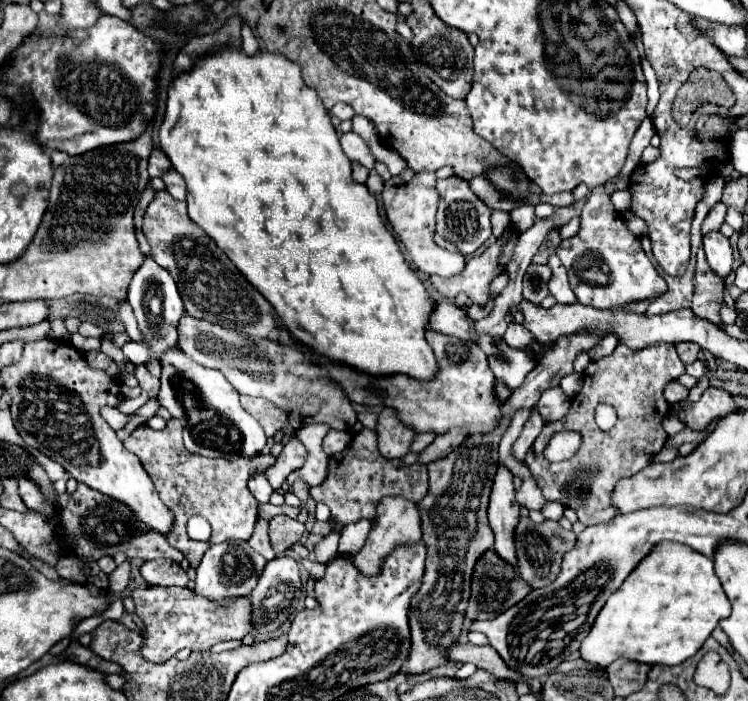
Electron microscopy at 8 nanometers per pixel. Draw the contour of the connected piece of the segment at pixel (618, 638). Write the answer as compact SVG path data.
M661 542L627 576L625 584L609 596L591 632L581 642L581 658L599 666L609 666L617 658L677 666L695 656L729 612L731 604L715 576L713 558L685 544Z

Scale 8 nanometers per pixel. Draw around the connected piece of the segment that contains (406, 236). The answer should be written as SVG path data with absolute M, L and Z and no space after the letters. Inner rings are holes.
M403 170L401 176L391 178L385 182L383 190L383 206L387 220L391 222L393 230L397 232L399 240L405 244L407 252L411 254L411 260L419 270L425 274L439 274L439 276L455 276L465 268L465 256L461 252L449 252L439 248L433 242L435 234L435 212L439 204L439 194L435 190L435 172L413 172L413 170Z

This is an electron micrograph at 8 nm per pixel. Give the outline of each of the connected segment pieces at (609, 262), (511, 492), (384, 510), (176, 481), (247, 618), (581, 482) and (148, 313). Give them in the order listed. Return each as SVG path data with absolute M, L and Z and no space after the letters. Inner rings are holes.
M605 184L595 186L587 200L589 202L585 202L583 212L581 212L579 234L563 240L557 248L557 256L569 274L569 284L571 284L577 300L581 304L593 306L593 308L619 308L619 306L639 302L639 300L653 300L653 298L661 296L663 292L667 292L665 280L659 276L659 272L655 270L655 266L651 264L647 254L641 250L639 238L635 238L629 232L625 220L617 220L617 212L611 204L611 196L609 196ZM587 254L599 258L607 266L609 282L605 286L589 284L581 278L581 274L577 270L577 262L581 258L585 258Z
M499 466L491 502L489 502L489 526L495 534L493 550L499 558L511 562L517 568L515 556L515 524L519 522L519 504L515 502L515 488L513 488L513 474Z
M387 496L377 502L377 516L373 520L373 528L365 540L365 546L353 556L355 566L367 574L373 576L379 572L383 558L395 548L395 544L405 542L417 542L421 538L421 520L419 520L419 508L413 500L403 500L401 496Z
M171 418L163 430L153 430L149 426L139 426L133 434L123 442L129 452L133 452L143 468L147 470L149 478L153 480L159 498L163 504L175 514L175 526L167 542L175 546L183 556L189 560L191 568L197 568L203 554L211 544L221 544L227 540L249 540L253 534L253 526L257 522L257 500L247 488L247 482L253 474L265 472L271 464L275 464L275 456L255 456L251 460L225 460L225 458L205 458L197 454L189 454L183 446L181 438L181 424L179 420ZM199 514L207 518L213 528L211 540L197 542L187 536L187 520Z
M177 586L135 588L131 592L131 598L135 602L135 614L143 622L143 642L139 646L139 654L153 664L167 662L181 648L209 650L217 642L241 640L247 632L253 632L249 598L211 602L203 596L197 596L189 588L177 588Z
M619 344L611 356L599 358L591 364L593 366L589 366L583 376L583 390L573 398L567 416L559 422L545 424L525 458L525 464L537 480L543 496L573 508L579 522L585 526L609 522L617 514L617 508L611 504L611 492L617 480L637 474L663 450L669 438L661 424L669 412L669 404L663 398L663 386L685 372L685 364L679 360L673 344L655 344L639 352L631 352L627 346ZM601 402L612 405L619 415L613 430L607 432L599 430L593 418L595 408ZM561 430L579 432L581 436L587 436L587 442L581 444L571 460L549 462L545 460L543 450L551 436Z
M147 258L129 284L129 304L133 306L135 318L139 322L143 342L127 342L121 348L125 358L129 362L133 362L135 366L147 366L151 360L161 362L163 352L167 352L167 348L177 346L177 326L185 314L183 300L179 296L175 280L171 278L171 274L165 268L155 264L155 260Z

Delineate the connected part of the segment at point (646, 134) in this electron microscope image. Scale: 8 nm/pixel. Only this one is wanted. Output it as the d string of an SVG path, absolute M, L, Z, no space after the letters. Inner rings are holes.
M645 118L645 120L643 120L643 124L639 126L639 130L637 130L637 134L635 134L633 142L631 142L631 150L629 150L627 162L625 162L623 170L621 170L621 174L623 174L623 176L629 176L629 174L635 170L635 166L639 164L641 152L649 146L649 142L651 142L653 134L655 134L653 122L651 122L651 118Z

